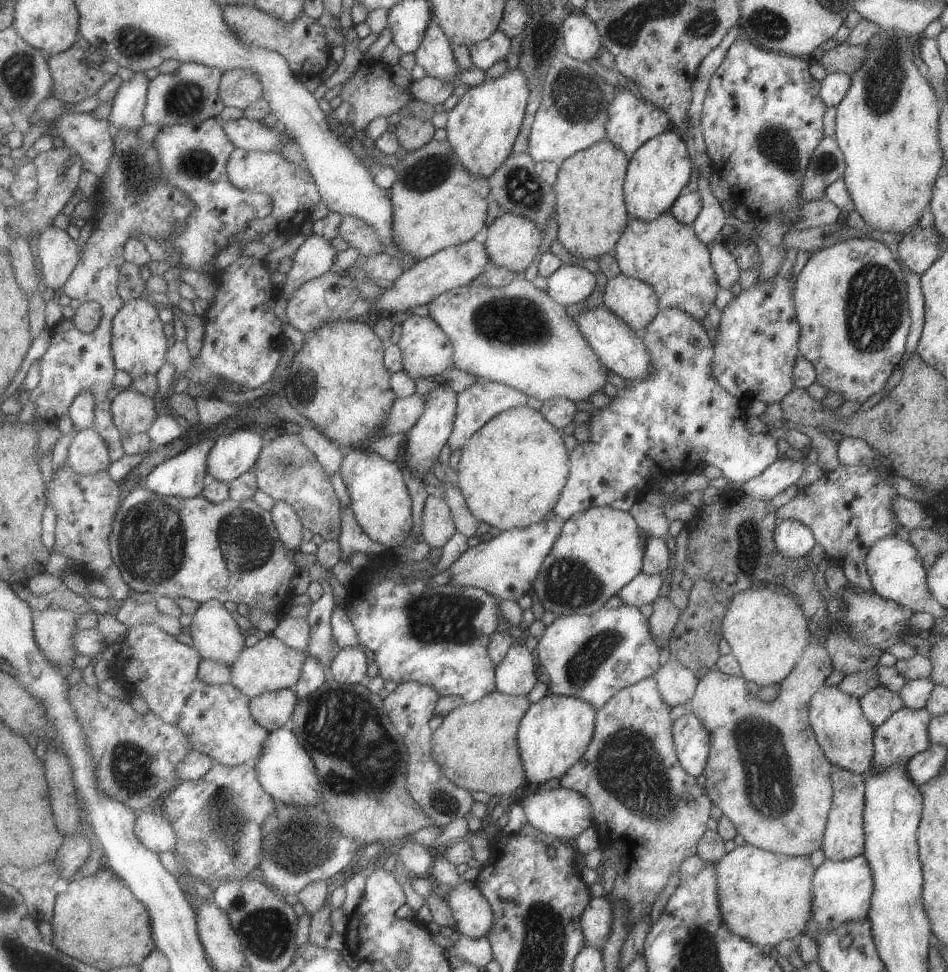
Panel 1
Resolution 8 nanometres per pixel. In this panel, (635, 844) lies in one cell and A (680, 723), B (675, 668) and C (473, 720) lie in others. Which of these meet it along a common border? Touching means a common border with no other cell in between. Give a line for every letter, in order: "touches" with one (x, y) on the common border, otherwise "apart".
A: touches (675, 754)
B: touches (659, 694)
C: apart

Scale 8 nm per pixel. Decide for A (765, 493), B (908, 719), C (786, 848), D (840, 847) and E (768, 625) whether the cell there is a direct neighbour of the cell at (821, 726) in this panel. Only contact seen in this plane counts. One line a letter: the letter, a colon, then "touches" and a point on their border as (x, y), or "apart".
A: apart
B: touches (872, 750)
C: touches (813, 731)
D: touches (847, 770)
E: apart

